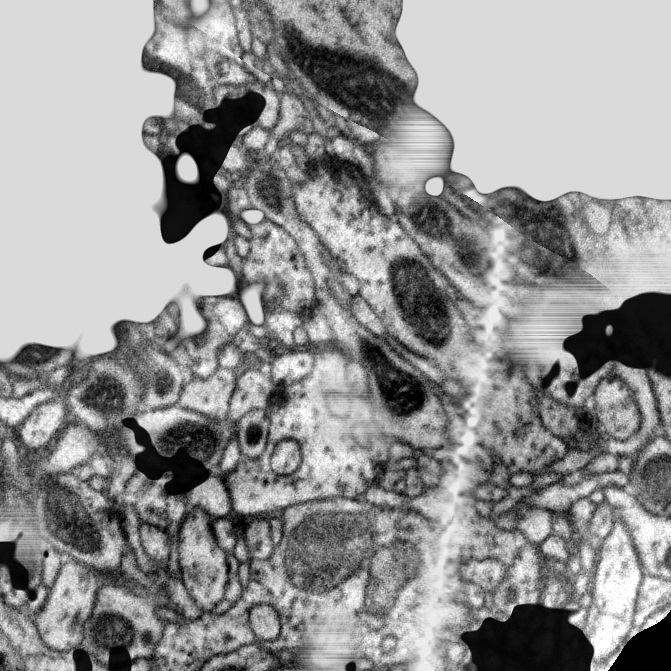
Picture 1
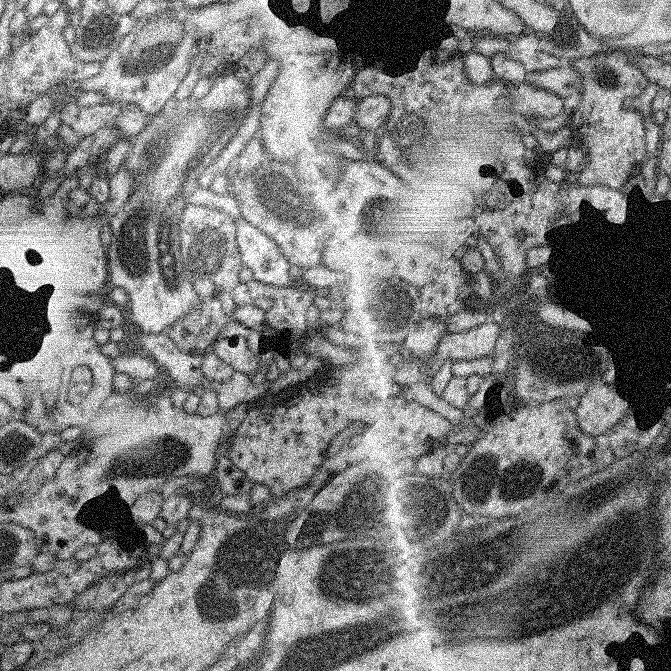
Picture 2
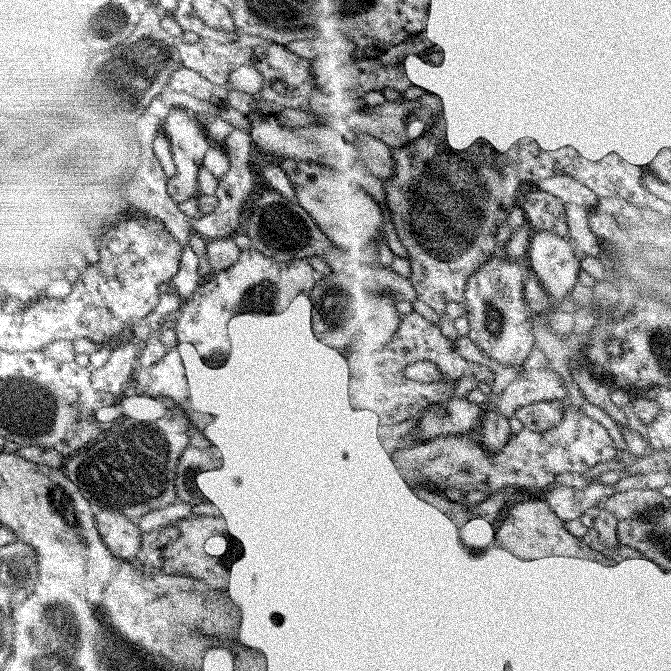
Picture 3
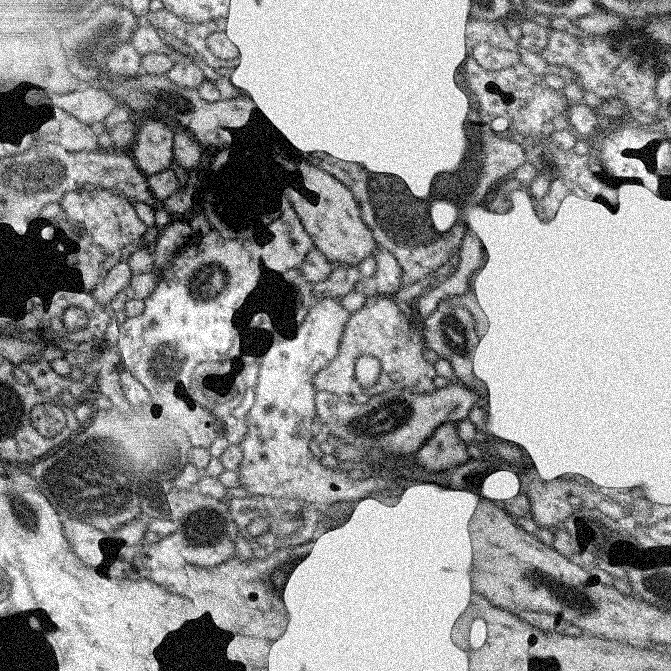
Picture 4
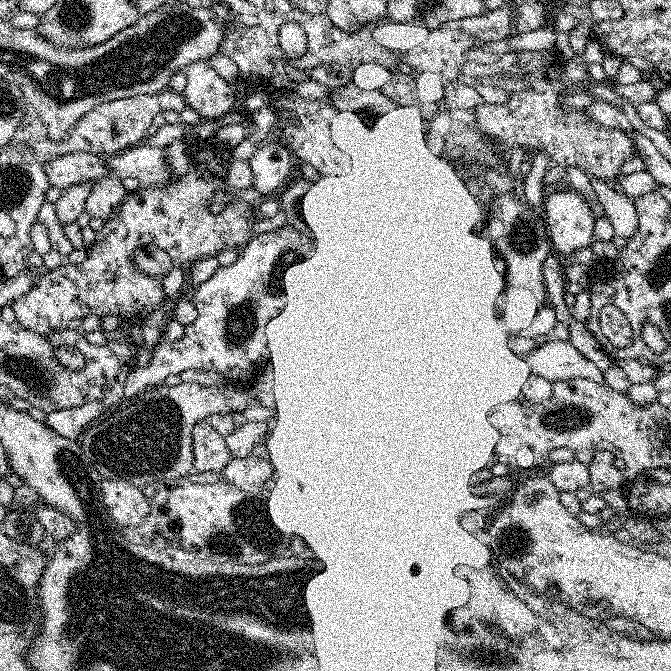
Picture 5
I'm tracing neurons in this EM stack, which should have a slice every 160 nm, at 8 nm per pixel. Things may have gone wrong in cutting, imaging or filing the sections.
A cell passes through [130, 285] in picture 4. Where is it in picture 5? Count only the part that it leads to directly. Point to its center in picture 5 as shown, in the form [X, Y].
[11, 357]

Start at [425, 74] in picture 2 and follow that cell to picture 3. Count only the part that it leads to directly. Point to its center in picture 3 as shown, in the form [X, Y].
[110, 297]

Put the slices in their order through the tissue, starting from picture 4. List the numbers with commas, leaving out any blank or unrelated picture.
4, 3, 5, 2, 1

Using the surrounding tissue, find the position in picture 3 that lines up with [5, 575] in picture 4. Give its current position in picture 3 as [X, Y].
[43, 573]

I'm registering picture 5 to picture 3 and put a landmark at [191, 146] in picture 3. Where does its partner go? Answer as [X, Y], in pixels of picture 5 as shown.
[218, 124]

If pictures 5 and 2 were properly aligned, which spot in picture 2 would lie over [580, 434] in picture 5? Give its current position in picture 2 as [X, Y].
[155, 478]

